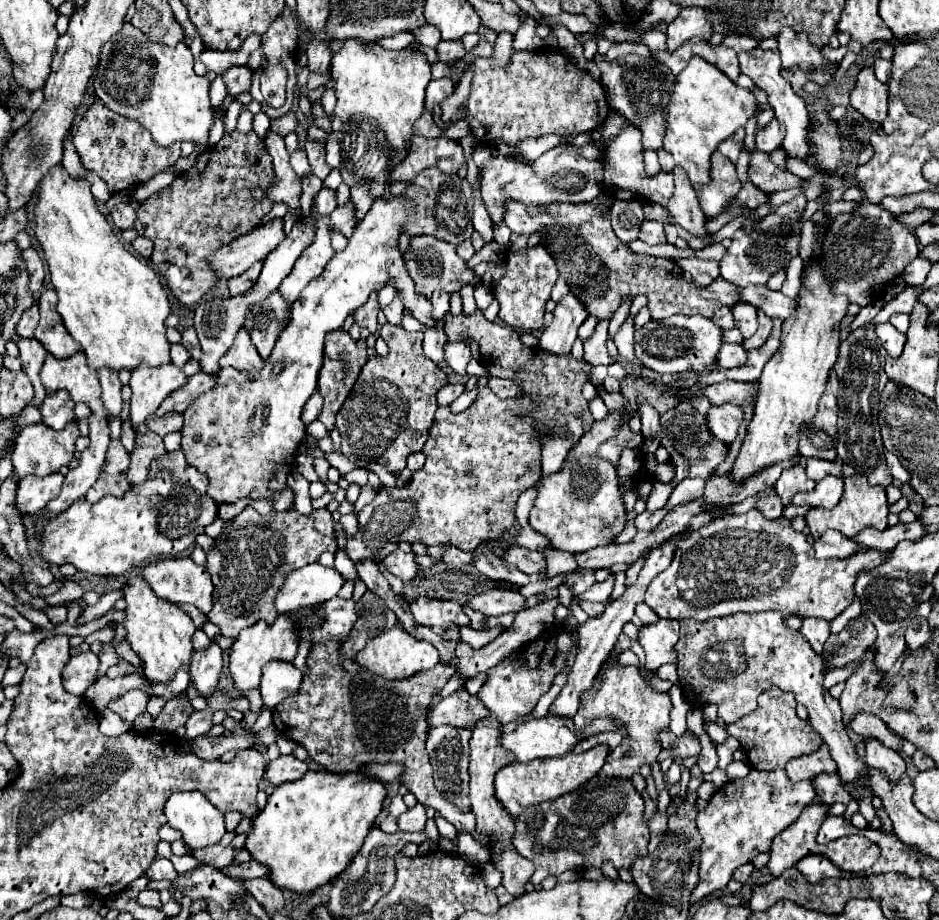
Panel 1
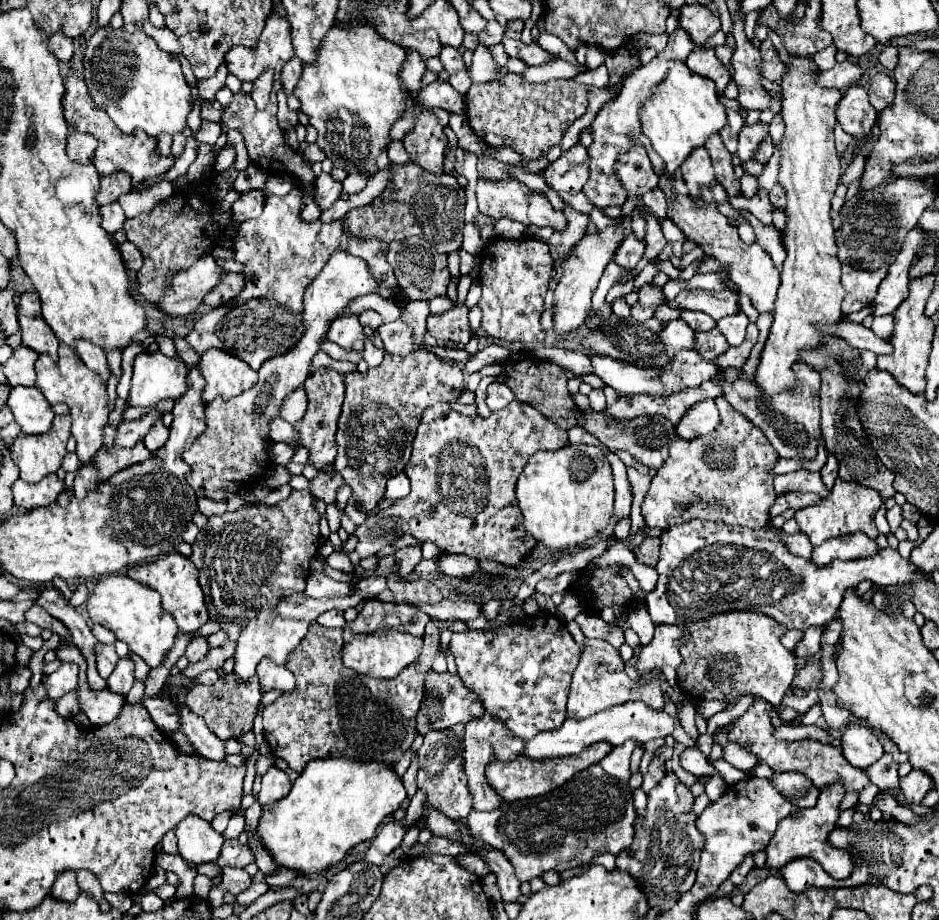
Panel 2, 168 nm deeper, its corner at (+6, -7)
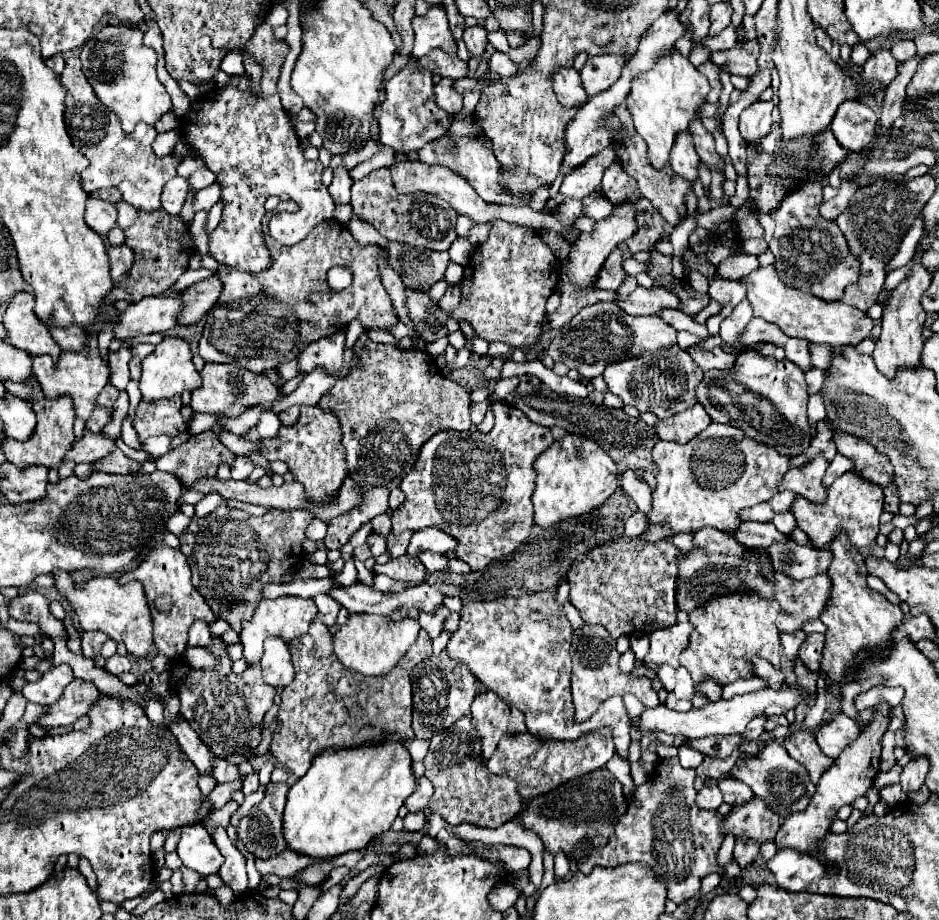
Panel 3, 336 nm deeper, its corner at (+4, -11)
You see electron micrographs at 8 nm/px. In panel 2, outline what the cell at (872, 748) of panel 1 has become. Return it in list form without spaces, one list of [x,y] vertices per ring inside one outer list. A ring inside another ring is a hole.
[[[850,724],[842,734],[842,754],[852,766],[866,768],[876,760],[880,760],[884,750],[870,728],[860,724]]]

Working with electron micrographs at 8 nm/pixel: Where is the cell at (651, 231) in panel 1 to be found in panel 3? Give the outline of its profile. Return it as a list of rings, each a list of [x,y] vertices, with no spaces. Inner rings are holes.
[[[616,248],[612,256],[604,262],[604,268],[600,268],[600,280],[596,282],[596,290],[618,290],[618,286],[624,282],[624,270],[622,270],[622,252]]]

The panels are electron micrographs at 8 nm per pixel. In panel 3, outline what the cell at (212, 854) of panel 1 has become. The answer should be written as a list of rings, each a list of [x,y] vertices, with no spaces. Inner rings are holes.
[[[292,850],[282,852],[280,856],[270,858],[270,860],[256,860],[256,868],[262,876],[276,874],[280,878],[292,878],[294,874],[302,872],[304,868],[312,864],[316,864],[316,860],[312,860],[310,856],[296,856],[296,852]]]

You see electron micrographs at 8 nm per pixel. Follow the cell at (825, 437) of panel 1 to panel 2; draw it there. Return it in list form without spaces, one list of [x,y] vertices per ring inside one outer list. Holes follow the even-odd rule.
[[[798,362],[794,364],[794,372],[798,376],[798,388],[794,394],[778,394],[764,398],[758,386],[742,374],[734,384],[726,384],[722,396],[744,416],[748,416],[754,426],[758,426],[766,438],[772,442],[780,458],[806,458],[814,460],[818,452],[818,440],[822,436],[820,432],[820,400],[818,400],[818,388],[820,388],[820,374],[812,370],[808,364]]]

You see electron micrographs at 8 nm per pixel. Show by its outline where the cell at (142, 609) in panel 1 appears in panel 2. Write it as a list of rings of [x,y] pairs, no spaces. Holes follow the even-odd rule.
[[[106,576],[106,578],[100,578],[100,582],[96,584],[94,588],[94,594],[90,596],[88,600],[88,614],[90,614],[90,620],[92,622],[100,622],[102,626],[106,626],[108,630],[114,632],[114,636],[122,642],[128,644],[130,652],[138,654],[150,668],[158,668],[164,660],[164,656],[170,652],[172,644],[174,644],[174,638],[178,634],[178,626],[174,624],[172,616],[160,606],[160,596],[158,592],[154,592],[152,588],[140,584],[140,582],[134,582],[132,578],[128,576]]]

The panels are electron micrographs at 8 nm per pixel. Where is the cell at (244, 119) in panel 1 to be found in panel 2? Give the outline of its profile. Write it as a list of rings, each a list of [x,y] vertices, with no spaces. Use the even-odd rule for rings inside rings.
[[[225,145],[215,160],[215,170],[218,174],[222,174],[231,168],[235,161],[236,153],[232,146]]]

